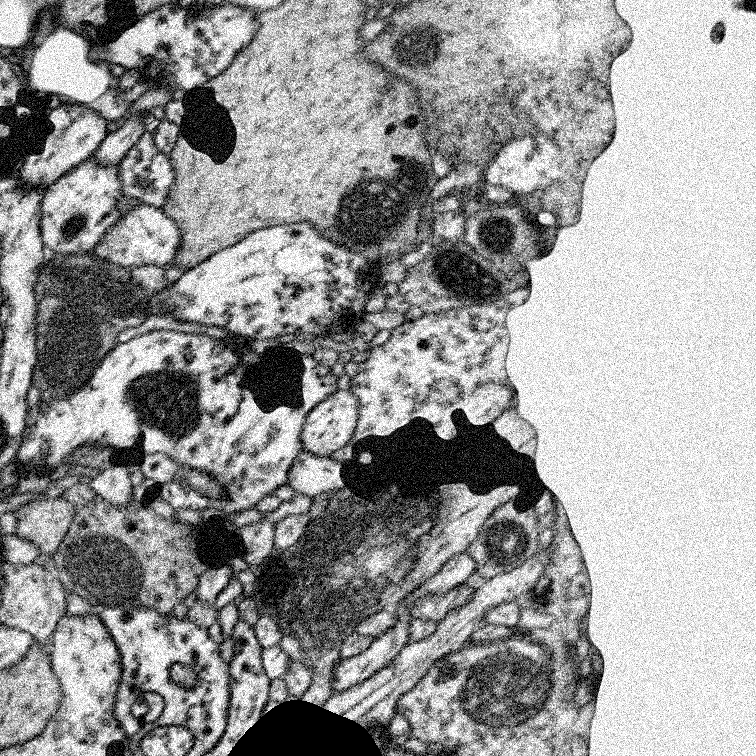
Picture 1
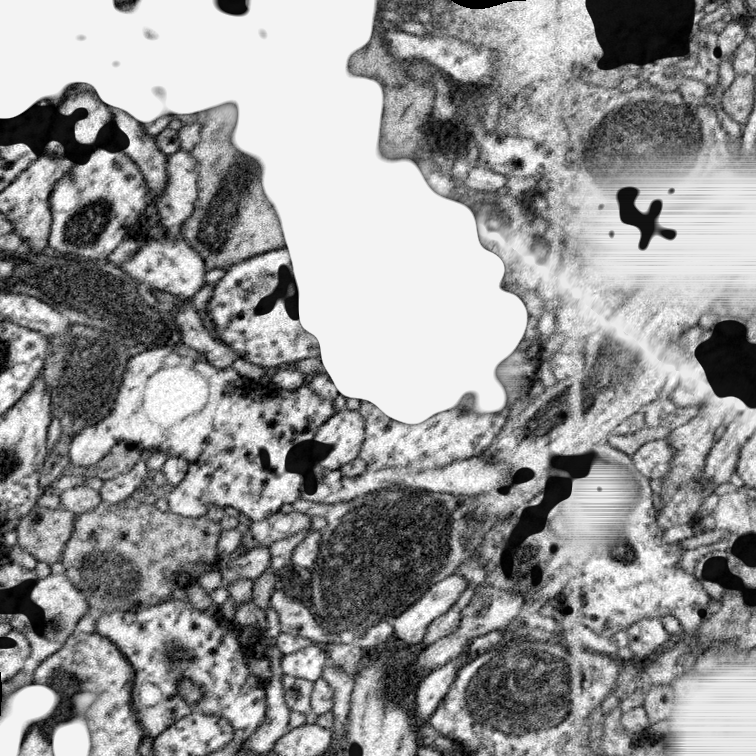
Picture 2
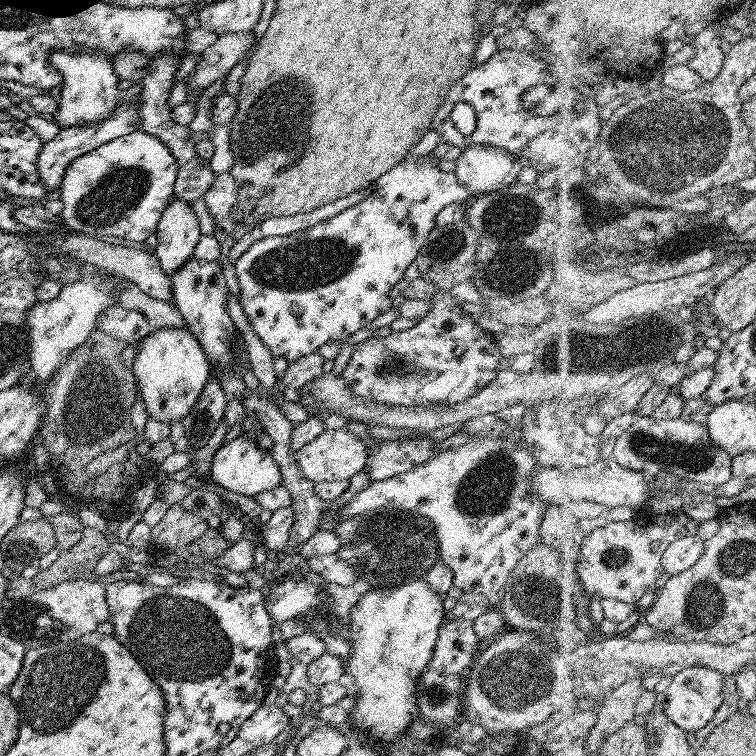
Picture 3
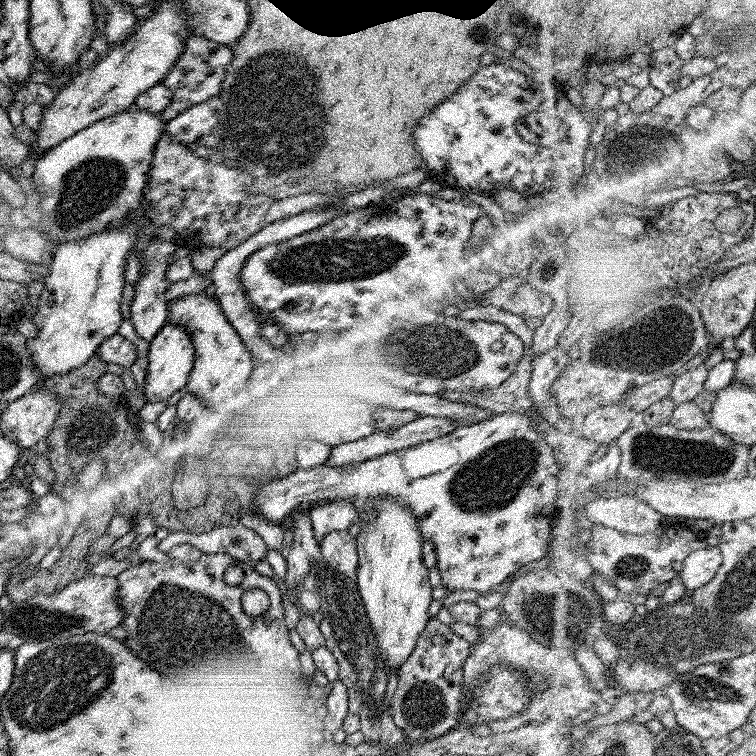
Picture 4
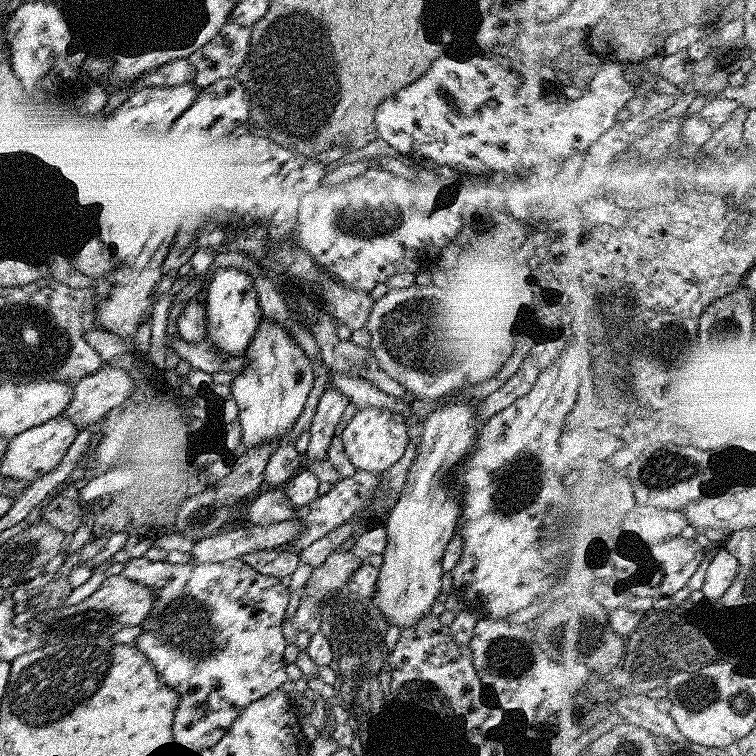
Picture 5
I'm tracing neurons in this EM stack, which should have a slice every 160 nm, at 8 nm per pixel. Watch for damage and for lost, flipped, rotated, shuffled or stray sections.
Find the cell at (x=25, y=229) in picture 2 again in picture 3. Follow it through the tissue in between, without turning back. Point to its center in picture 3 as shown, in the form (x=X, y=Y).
(x=72, y=142)

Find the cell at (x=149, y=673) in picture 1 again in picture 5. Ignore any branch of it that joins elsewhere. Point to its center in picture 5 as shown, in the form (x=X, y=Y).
(x=218, y=625)

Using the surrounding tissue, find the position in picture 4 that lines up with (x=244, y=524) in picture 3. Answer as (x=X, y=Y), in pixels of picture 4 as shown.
(x=246, y=489)

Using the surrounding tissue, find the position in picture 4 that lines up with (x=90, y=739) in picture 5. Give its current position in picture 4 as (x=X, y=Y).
(x=97, y=738)

